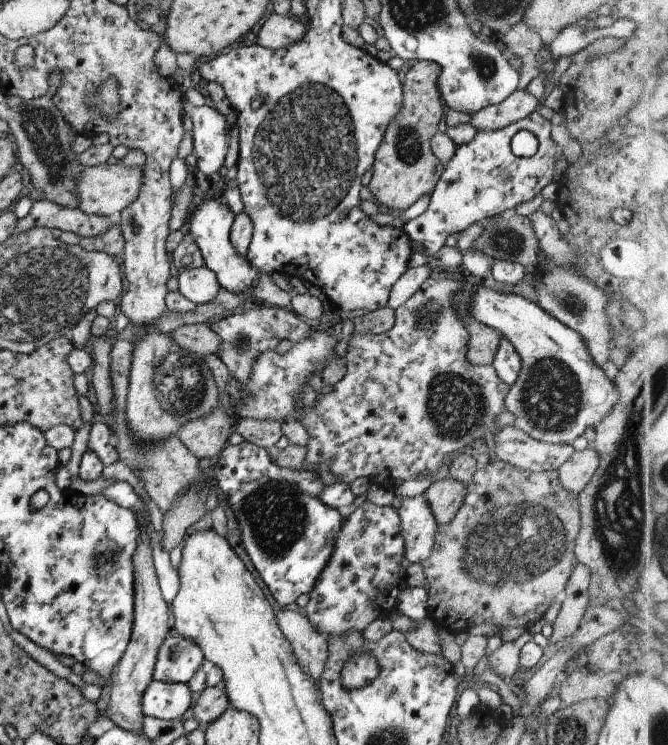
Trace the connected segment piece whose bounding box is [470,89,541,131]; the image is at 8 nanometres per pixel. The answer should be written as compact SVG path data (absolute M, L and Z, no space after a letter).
M514 90L500 104L477 111L472 115L470 124L476 128L476 131L500 130L500 128L506 128L506 126L526 118L535 112L540 104L541 100L538 100L528 90Z

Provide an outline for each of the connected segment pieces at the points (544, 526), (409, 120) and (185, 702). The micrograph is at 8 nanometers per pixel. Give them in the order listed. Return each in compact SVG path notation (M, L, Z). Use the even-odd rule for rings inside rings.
M489 462L486 466L479 466L479 470L474 474L472 481L467 485L467 494L460 510L451 522L439 524L436 532L436 542L432 546L432 552L426 560L420 564L424 568L427 584L424 586L427 592L428 618L434 621L441 628L447 629L450 633L468 632L470 628L481 624L500 624L502 629L525 628L528 629L538 618L545 615L546 610L552 606L555 599L561 597L565 591L570 576L575 567L576 558L574 545L576 537L580 532L581 512L578 496L564 490L564 486L558 480L557 470L546 470L546 472L528 472L522 468L516 468L508 462Z
M418 61L408 64L400 114L388 124L388 132L380 144L372 170L372 180L368 184L374 202L385 204L390 209L408 210L423 195L432 194L438 180L441 180L444 167L434 156L430 142L432 136L443 129L446 106L438 89L438 78L442 66L431 61Z
M153 681L142 694L145 716L163 720L177 720L190 708L192 694L188 684Z

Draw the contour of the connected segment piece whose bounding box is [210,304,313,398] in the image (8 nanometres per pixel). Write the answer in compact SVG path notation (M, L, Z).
M266 304L260 306L260 308L250 308L246 312L240 312L240 314L232 314L232 316L226 316L219 322L214 322L210 326L212 330L220 336L222 344L220 344L220 350L218 350L218 357L220 361L228 368L232 377L232 395L239 394L239 388L244 388L248 382L250 382L250 370L252 370L252 364L256 362L256 358L266 352L266 350L275 350L280 340L291 340L293 343L302 342L306 340L313 330L311 327L298 318L296 313L290 308L275 307L274 305Z

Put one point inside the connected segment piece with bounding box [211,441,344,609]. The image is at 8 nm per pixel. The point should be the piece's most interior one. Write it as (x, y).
(289, 535)

